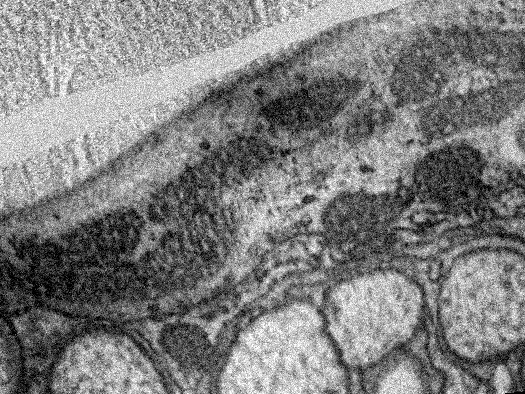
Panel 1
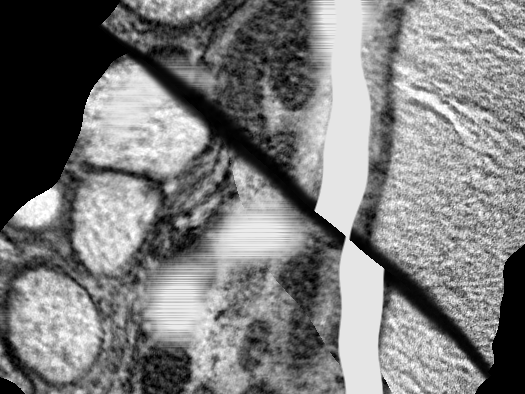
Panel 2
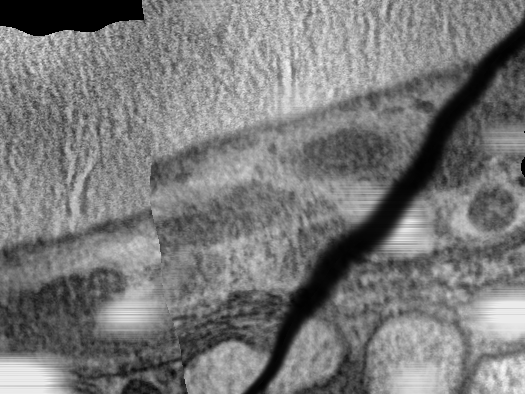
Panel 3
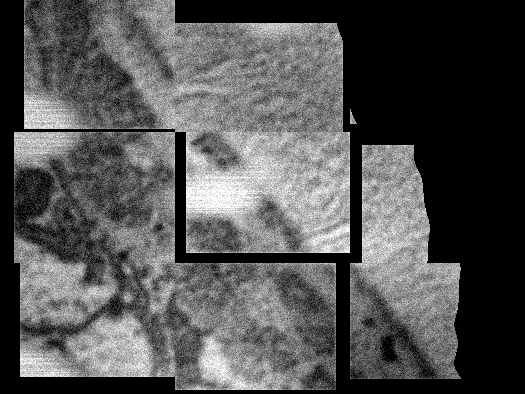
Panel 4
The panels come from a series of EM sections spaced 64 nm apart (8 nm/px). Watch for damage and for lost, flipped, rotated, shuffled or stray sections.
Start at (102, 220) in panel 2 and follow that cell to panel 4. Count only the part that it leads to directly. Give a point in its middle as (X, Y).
(115, 351)

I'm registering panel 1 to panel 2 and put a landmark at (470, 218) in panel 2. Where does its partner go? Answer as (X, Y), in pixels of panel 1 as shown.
(122, 10)

